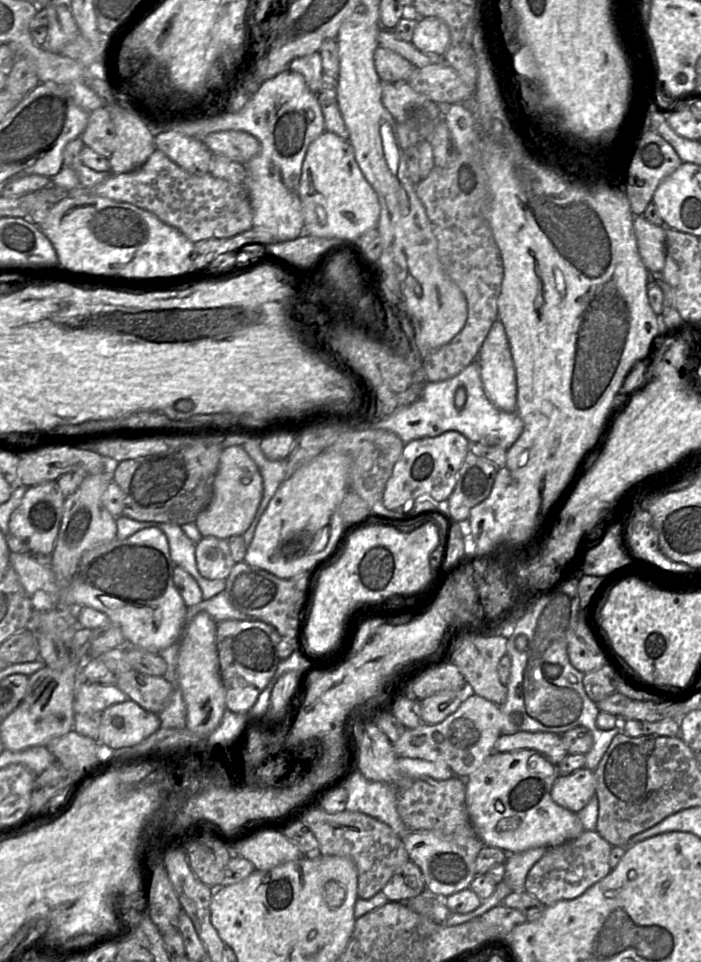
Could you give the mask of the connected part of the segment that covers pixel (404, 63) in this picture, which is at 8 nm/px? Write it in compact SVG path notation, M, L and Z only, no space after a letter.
M381 46L375 50L374 63L382 82L408 81L415 71L407 59Z

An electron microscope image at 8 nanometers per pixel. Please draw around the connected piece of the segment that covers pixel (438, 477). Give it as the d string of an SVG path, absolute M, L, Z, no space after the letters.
M446 431L435 437L419 438L405 443L385 485L384 505L395 512L408 513L413 501L422 495L428 495L437 502L448 501L469 450L470 441L456 431Z

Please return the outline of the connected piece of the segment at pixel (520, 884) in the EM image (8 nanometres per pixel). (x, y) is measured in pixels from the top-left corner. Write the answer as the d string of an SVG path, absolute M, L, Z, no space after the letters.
M536 847L519 853L509 853L505 865L504 881L511 892L525 891L525 880L532 866L546 853L548 848Z

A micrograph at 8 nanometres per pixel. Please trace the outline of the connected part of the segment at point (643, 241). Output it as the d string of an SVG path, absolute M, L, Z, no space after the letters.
M634 216L633 227L640 257L649 272L661 272L666 262L666 235L661 225L655 225L644 216Z

